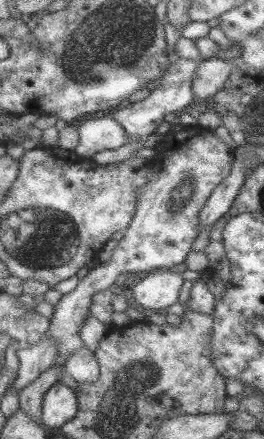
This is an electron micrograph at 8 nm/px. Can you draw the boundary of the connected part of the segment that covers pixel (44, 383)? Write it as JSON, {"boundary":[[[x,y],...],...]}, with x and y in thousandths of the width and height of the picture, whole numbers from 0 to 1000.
{"boundary":[[[205,831],[178,847],[163,850],[125,875],[114,875],[102,884],[91,884],[72,893],[72,923],[76,934],[102,941],[110,950],[125,950],[144,961],[167,961],[155,952],[163,945],[163,923],[182,888],[205,877],[227,870],[227,861],[239,852],[250,852],[246,836]]]}

